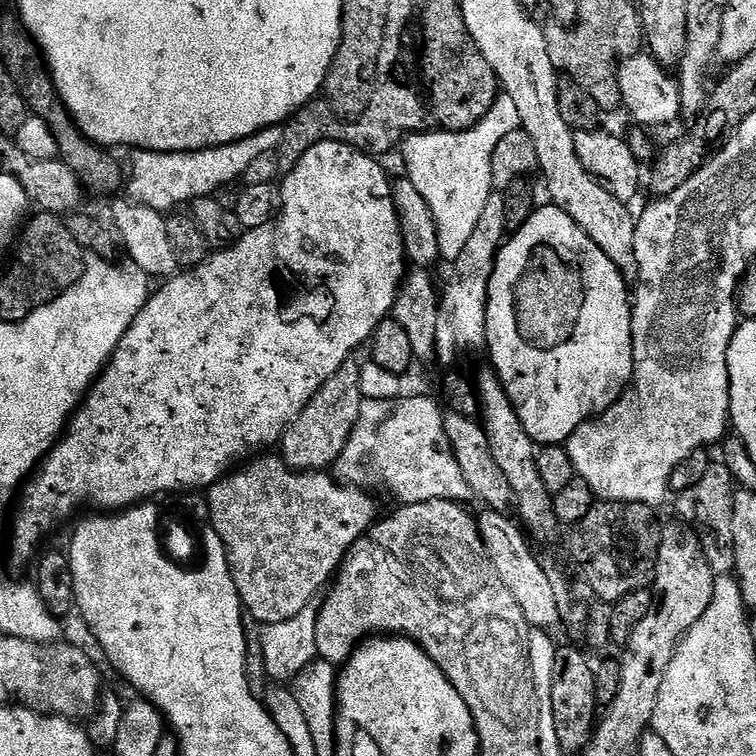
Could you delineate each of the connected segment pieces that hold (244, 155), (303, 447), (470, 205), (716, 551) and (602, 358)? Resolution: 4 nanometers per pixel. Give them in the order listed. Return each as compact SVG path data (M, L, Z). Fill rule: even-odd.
M279 127L265 128L244 140L223 144L217 148L204 148L200 152L146 152L137 151L130 164L130 179L126 192L135 203L145 204L157 212L176 210L179 204L187 205L200 196L212 196L223 184L239 181L246 166L261 154L276 152L280 147ZM172 208L172 209L168 209Z
M355 359L347 360L320 387L318 394L310 398L306 410L302 410L302 414L298 414L296 421L286 429L278 451L288 467L295 468L297 472L319 472L335 465L358 422L358 414L365 402L359 377L360 367L359 363L355 363Z
M500 94L494 106L490 106L487 114L473 128L461 132L414 132L404 137L403 171L415 190L422 194L433 215L441 261L456 261L474 234L474 226L478 226L478 218L482 218L486 202L494 195L490 174L494 146L498 146L506 134L519 128L518 106L514 106L514 98Z
M713 462L706 475L690 490L679 493L676 512L681 521L695 530L700 545L717 576L727 576L735 569L734 562L734 494L738 490L730 470L723 462Z
M547 206L537 207L531 213L529 219L518 231L511 233L505 239L500 253L496 256L496 265L490 278L490 290L488 291L488 305L486 306L486 352L492 355L491 367L496 369L500 380L504 384L506 394L522 422L522 426L530 438L538 446L545 445L567 445L568 440L587 420L595 420L627 390L632 383L634 374L634 354L632 353L632 301L630 299L630 284L624 279L623 274L598 250L595 242L589 238L583 230L576 225L574 218L566 214L560 208Z

